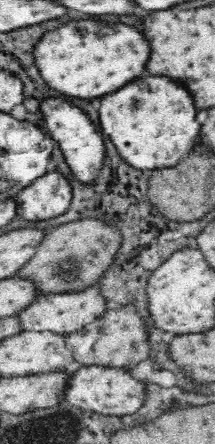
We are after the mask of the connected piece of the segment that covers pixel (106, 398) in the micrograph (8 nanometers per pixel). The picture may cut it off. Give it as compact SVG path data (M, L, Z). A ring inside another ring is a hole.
M90 366L80 368L76 372L68 372L64 381L64 400L72 402L72 406L80 406L80 410L104 414L104 416L126 416L132 414L142 406L142 386L140 382L132 380L126 372L120 368L102 368L102 366Z

